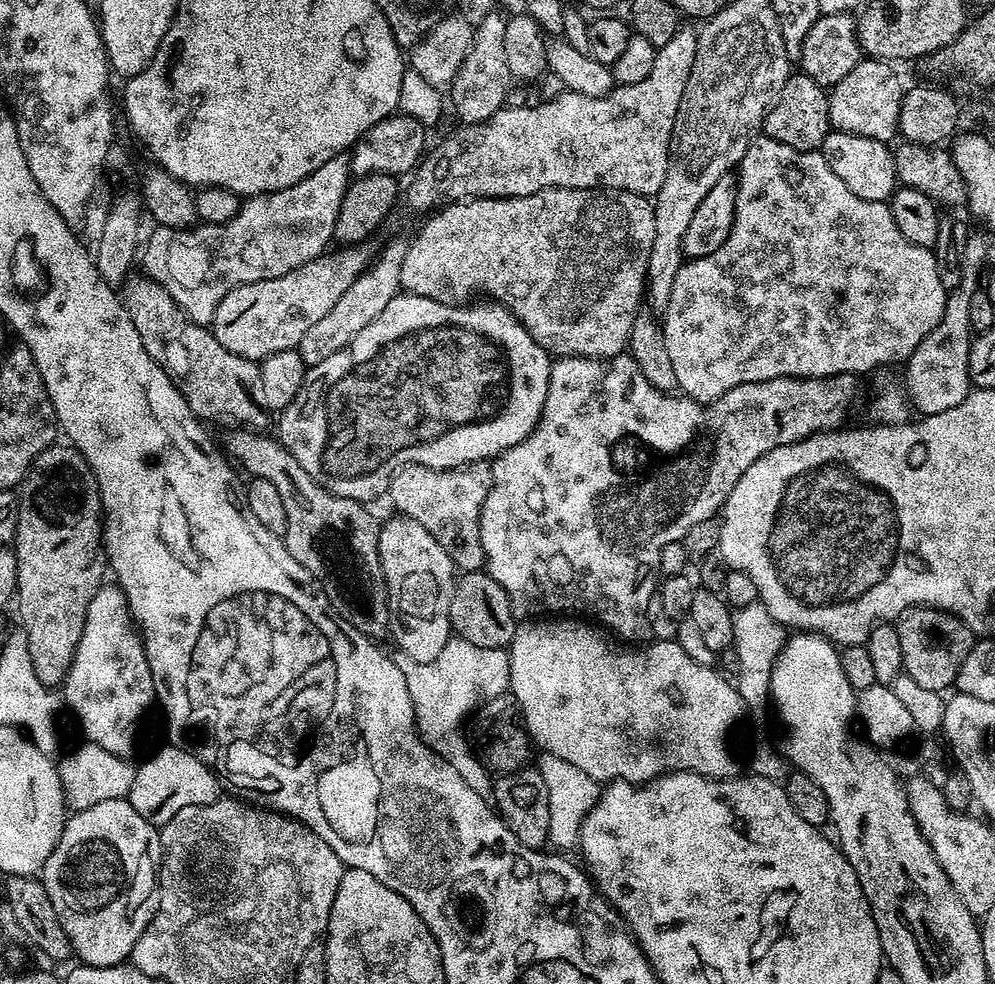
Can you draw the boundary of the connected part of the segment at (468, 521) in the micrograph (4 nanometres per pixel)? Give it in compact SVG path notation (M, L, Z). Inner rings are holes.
M491 463L466 464L463 468L431 468L421 464L402 465L392 471L388 479L387 499L392 499L392 504L397 513L402 516L414 518L438 538L442 550L450 554L452 563L461 573L478 572L485 567L484 551L480 545L480 515L482 514L482 502L486 502L486 494L492 485Z

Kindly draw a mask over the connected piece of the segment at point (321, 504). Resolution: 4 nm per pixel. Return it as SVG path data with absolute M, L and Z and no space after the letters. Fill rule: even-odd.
M232 430L229 432L232 433L225 438L225 445L223 444L227 455L234 456L237 460L235 463L237 465L240 463L248 471L249 477L266 478L266 482L271 482L282 498L286 509L286 530L282 539L286 550L290 550L290 558L294 558L298 566L302 566L312 575L313 581L323 592L324 597L332 603L339 616L346 618L346 622L350 622L350 626L354 626L364 636L387 637L390 632L388 595L378 558L378 534L380 533L378 520L375 520L364 509L367 507L361 501L330 494L322 486L318 486L318 482L314 482L314 478L310 478L310 474L302 470L298 458L294 458L294 454L290 454L290 450L286 450L275 435L264 436L268 434L260 430Z

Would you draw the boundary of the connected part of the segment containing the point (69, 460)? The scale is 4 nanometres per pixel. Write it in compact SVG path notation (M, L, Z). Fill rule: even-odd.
M57 442L42 450L20 481L12 549L17 559L14 604L18 606L30 660L38 680L54 688L68 673L90 599L108 570L96 475L71 444Z

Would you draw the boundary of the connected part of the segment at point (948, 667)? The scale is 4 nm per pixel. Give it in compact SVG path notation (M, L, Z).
M912 604L895 621L898 630L898 642L902 646L903 671L914 682L924 688L943 693L944 688L951 689L956 682L966 654L970 654L974 643L974 634L962 618L941 608L931 608L925 604Z

